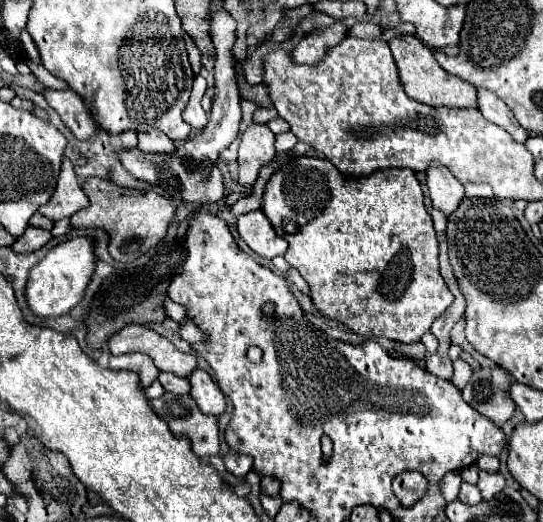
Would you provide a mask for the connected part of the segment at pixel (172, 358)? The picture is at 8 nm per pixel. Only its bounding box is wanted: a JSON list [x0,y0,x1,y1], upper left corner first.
[108,325,198,377]

